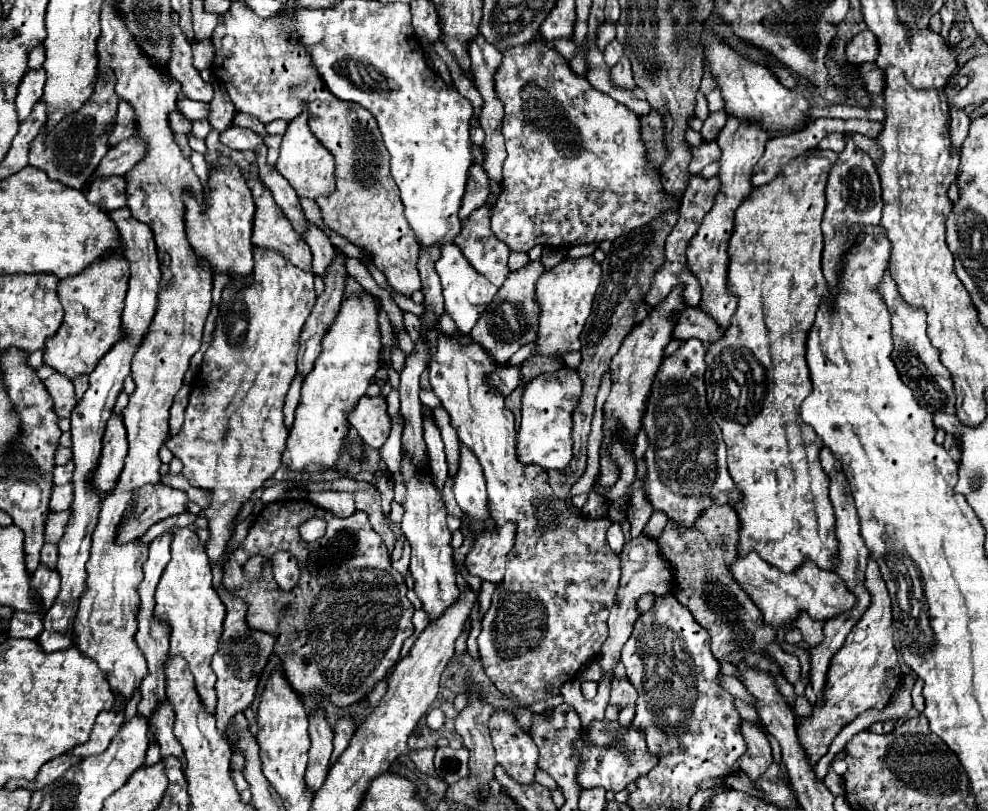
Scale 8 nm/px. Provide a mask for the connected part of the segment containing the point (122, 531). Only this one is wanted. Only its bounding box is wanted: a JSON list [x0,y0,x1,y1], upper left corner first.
[116,483,188,545]

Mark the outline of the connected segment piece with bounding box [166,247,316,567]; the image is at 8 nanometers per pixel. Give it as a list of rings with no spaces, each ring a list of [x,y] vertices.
[[[254,247],[254,285],[240,285],[236,277],[232,277],[230,285],[222,291],[212,343],[204,353],[200,375],[192,383],[186,421],[182,431],[166,441],[166,447],[174,453],[174,457],[184,463],[182,475],[186,475],[188,483],[210,491],[210,505],[198,515],[208,519],[210,537],[206,541],[206,555],[212,567],[228,559],[228,541],[234,533],[234,519],[238,517],[242,505],[258,487],[264,485],[266,479],[274,475],[282,463],[282,453],[288,439],[282,407],[296,375],[298,335],[314,307],[314,301],[314,275],[294,267],[282,253],[264,247]]]

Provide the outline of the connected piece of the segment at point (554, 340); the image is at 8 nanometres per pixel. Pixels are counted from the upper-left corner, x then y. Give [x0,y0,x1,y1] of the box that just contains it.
[536,255,602,355]

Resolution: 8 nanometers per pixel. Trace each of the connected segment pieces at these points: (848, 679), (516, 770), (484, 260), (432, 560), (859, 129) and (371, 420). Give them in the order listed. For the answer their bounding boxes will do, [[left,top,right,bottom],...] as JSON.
[[798,557,902,765],[490,711,538,785],[456,207,510,287],[402,457,460,623],[750,119,882,187],[348,395,390,447]]

